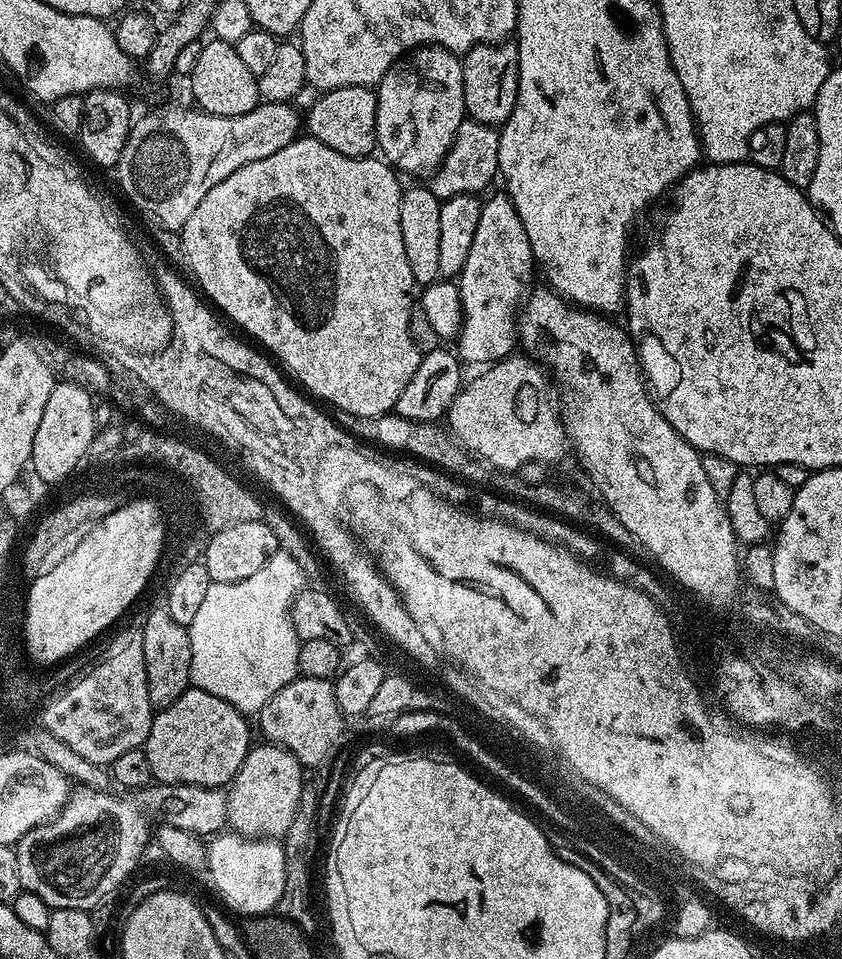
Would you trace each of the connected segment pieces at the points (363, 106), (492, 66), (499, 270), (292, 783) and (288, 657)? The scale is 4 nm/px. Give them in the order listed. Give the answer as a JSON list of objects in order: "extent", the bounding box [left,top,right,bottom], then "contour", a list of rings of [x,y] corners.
[{"extent":[306,86,378,156],"contour":[[[342,86],[319,93],[320,96],[306,112],[306,132],[318,142],[347,156],[372,156],[377,151],[376,123],[378,102],[375,91],[369,86]]]},{"extent":[463,43,518,126],"contour":[[[515,43],[479,44],[463,53],[464,111],[478,123],[502,126],[518,98],[518,50]]]},{"extent":[458,194,534,366],"contour":[[[506,194],[485,199],[480,205],[478,230],[474,230],[470,255],[458,277],[464,315],[458,355],[465,365],[491,366],[513,355],[518,344],[518,313],[533,287],[532,268],[534,272],[530,238],[526,238],[526,226],[522,226],[522,218],[518,218],[512,199]]]},{"extent":[227,742,305,838],"contour":[[[267,742],[258,744],[249,747],[238,774],[227,789],[228,824],[231,831],[245,838],[283,838],[300,808],[305,769],[290,750]]]},{"extent":[187,551,306,714],"contour":[[[276,551],[262,566],[262,570],[250,574],[250,578],[242,578],[242,582],[212,583],[206,590],[206,598],[192,624],[187,625],[192,651],[191,687],[206,690],[206,694],[214,694],[214,698],[222,698],[222,702],[230,702],[239,712],[258,714],[286,686],[300,675],[300,636],[294,630],[292,621],[292,604],[296,595],[306,587],[306,577],[302,566],[290,558],[290,554]]]}]

